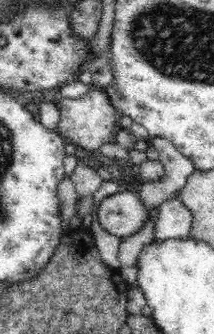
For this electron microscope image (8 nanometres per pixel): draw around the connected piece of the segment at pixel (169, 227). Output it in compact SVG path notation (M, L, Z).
M180 195L171 197L159 206L155 220L155 240L186 238L192 226L193 214L184 206Z

